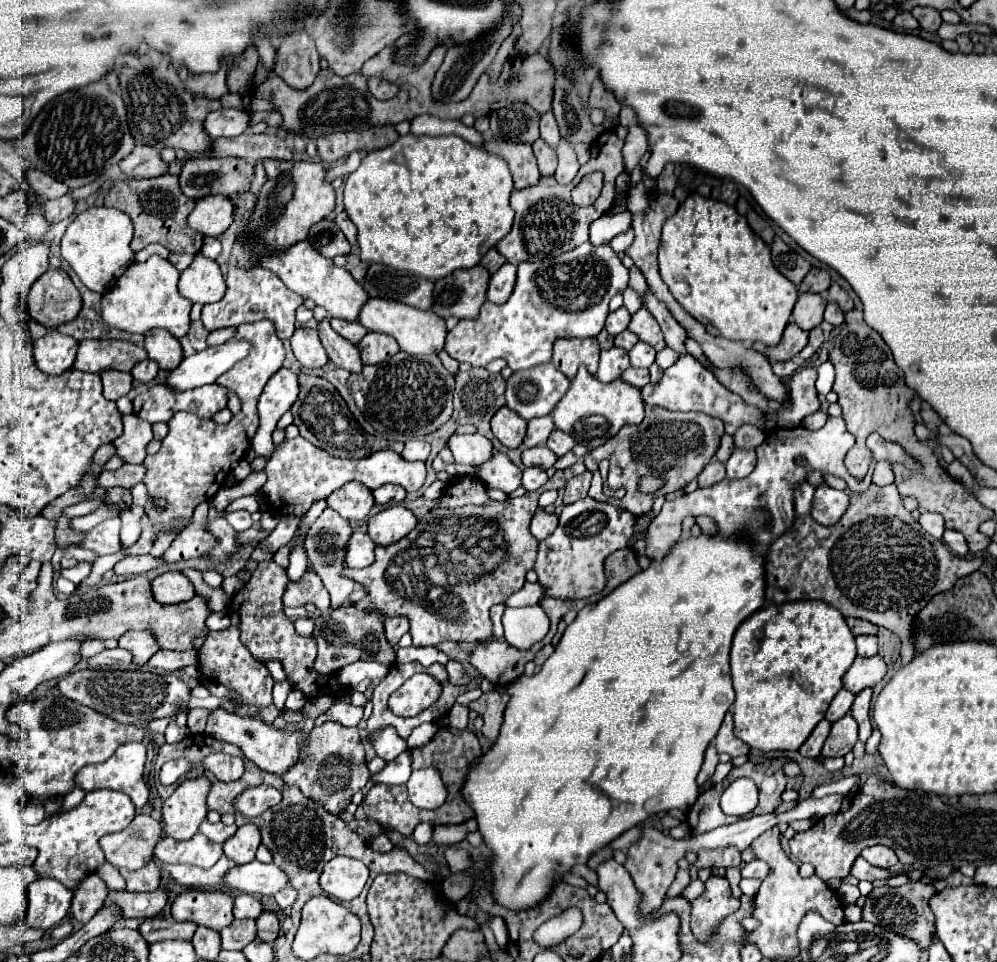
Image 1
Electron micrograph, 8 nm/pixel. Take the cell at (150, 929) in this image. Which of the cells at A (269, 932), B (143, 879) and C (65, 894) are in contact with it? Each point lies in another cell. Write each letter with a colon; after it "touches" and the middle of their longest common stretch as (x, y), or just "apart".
A: apart
B: apart
C: apart

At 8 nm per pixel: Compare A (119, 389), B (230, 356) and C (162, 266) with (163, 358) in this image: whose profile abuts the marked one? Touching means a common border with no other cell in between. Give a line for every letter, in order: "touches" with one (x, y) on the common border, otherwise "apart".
A: apart
B: touches (177, 366)
C: touches (166, 330)

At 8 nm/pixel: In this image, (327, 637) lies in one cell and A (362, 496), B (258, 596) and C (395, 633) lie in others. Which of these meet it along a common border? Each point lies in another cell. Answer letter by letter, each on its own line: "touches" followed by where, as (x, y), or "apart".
A: apart
B: touches (316, 657)
C: touches (384, 634)

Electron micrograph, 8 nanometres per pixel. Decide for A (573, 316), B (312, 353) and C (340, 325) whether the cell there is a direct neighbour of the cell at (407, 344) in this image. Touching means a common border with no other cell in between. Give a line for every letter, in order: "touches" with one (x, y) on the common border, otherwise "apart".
A: touches (445, 339)
B: apart
C: touches (362, 326)

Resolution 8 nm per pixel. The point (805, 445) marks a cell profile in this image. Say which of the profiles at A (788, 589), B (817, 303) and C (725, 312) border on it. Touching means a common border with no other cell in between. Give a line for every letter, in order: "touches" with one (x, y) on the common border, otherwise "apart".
A: touches (783, 532)
B: apart
C: apart

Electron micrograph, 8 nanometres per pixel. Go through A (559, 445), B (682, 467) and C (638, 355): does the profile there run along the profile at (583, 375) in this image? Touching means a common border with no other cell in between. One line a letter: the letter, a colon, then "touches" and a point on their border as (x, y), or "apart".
A: touches (567, 433)
B: touches (621, 428)
C: apart

